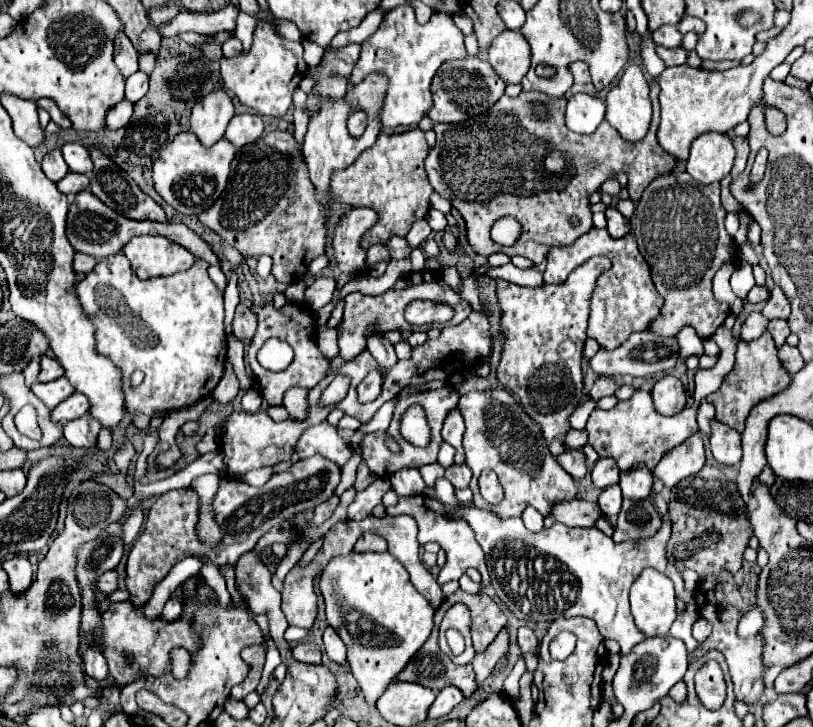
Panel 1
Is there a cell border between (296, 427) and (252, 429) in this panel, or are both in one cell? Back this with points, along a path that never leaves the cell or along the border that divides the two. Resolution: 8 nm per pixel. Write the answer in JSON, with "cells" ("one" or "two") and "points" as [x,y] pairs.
{"cells":"one","points":[[274,429]]}

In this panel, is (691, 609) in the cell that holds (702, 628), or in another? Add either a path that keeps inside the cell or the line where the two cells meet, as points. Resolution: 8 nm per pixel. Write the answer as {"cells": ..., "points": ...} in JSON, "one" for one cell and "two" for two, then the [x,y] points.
{"cells":"two","points":[[699,617],[698,620],[694,622],[692,634],[694,635],[694,638],[701,643]]}

